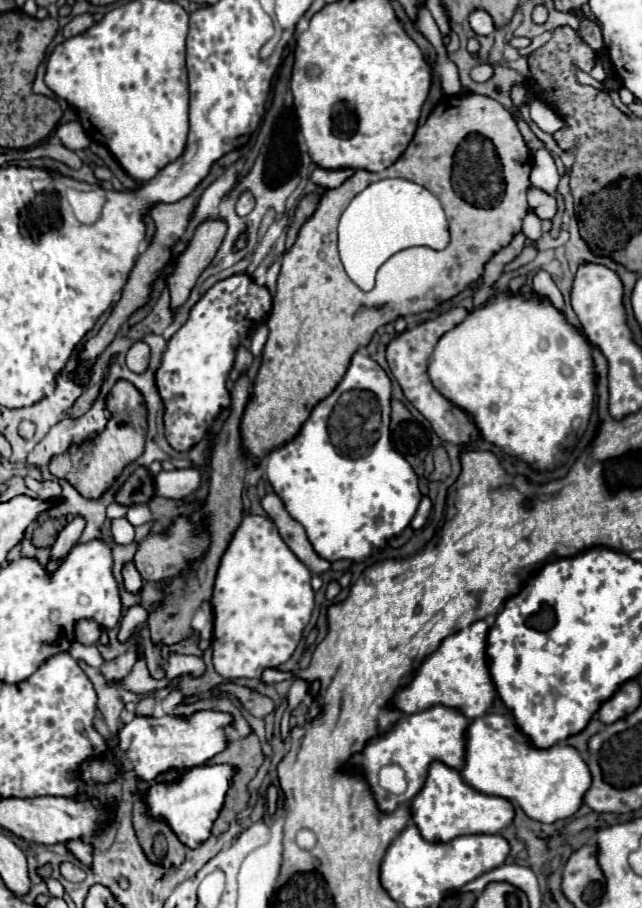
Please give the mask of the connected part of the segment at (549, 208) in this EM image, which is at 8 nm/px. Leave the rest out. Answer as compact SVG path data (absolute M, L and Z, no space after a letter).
M529 189L529 205L541 219L553 219L557 213L557 201L555 197L539 191L539 189Z

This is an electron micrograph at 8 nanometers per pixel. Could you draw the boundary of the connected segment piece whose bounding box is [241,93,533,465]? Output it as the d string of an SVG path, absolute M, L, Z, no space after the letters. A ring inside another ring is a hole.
M475 93L443 97L427 117L425 125L417 129L405 153L391 167L383 173L359 169L341 187L325 191L317 211L301 227L295 245L281 259L277 293L267 317L269 339L263 349L253 393L241 419L241 445L245 457L251 459L253 465L259 465L267 453L283 447L301 431L311 409L343 379L353 353L359 347L369 345L373 333L381 325L387 325L397 317L431 311L435 305L461 293L481 277L483 265L489 257L493 257L513 239L515 233L521 231L521 221L529 209L527 189L533 159L515 125L515 117L491 97ZM469 133L487 137L495 145L503 165L505 193L499 205L491 209L479 209L475 205L467 205L467 201L459 201L459 195L451 185L455 149ZM387 177L401 177L429 189L433 195L439 193L441 205L447 213L451 241L443 251L405 249L413 251L413 281L377 285L373 291L365 293L343 269L337 251L337 225L343 209L357 193Z

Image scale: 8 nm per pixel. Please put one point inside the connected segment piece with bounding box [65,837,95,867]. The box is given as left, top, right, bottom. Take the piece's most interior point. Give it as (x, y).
(81, 848)

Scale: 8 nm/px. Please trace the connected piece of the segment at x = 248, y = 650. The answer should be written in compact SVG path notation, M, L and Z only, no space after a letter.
M243 517L221 559L213 589L213 665L225 679L257 679L263 669L285 663L295 651L313 611L309 569L287 549L267 517Z

